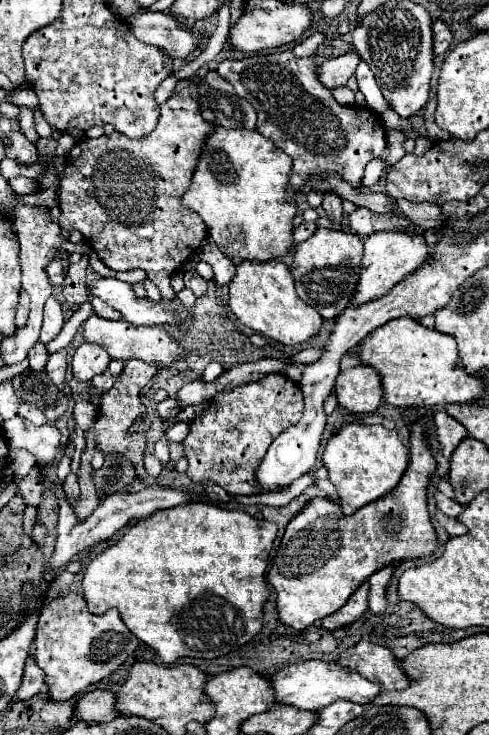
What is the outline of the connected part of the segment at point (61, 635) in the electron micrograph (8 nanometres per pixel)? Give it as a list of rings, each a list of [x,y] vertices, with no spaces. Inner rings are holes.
[[[69,593],[51,599],[41,609],[33,655],[37,665],[45,671],[45,685],[51,699],[67,701],[117,671],[137,647],[139,639],[127,629],[119,611],[109,609],[105,615],[93,615],[79,593]]]

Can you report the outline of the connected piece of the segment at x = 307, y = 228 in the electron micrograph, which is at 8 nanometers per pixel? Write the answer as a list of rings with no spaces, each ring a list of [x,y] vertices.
[[[301,223],[301,225],[295,229],[295,233],[293,233],[293,245],[296,246],[297,243],[301,243],[303,239],[307,239],[315,229],[317,229],[315,223]]]

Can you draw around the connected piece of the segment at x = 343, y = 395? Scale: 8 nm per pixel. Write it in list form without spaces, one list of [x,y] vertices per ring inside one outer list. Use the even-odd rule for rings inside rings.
[[[357,365],[341,371],[335,381],[339,405],[351,413],[371,413],[383,401],[383,383],[375,367]]]

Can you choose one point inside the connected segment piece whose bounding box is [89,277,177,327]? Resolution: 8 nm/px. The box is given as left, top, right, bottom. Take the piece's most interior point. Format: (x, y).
(118, 294)

